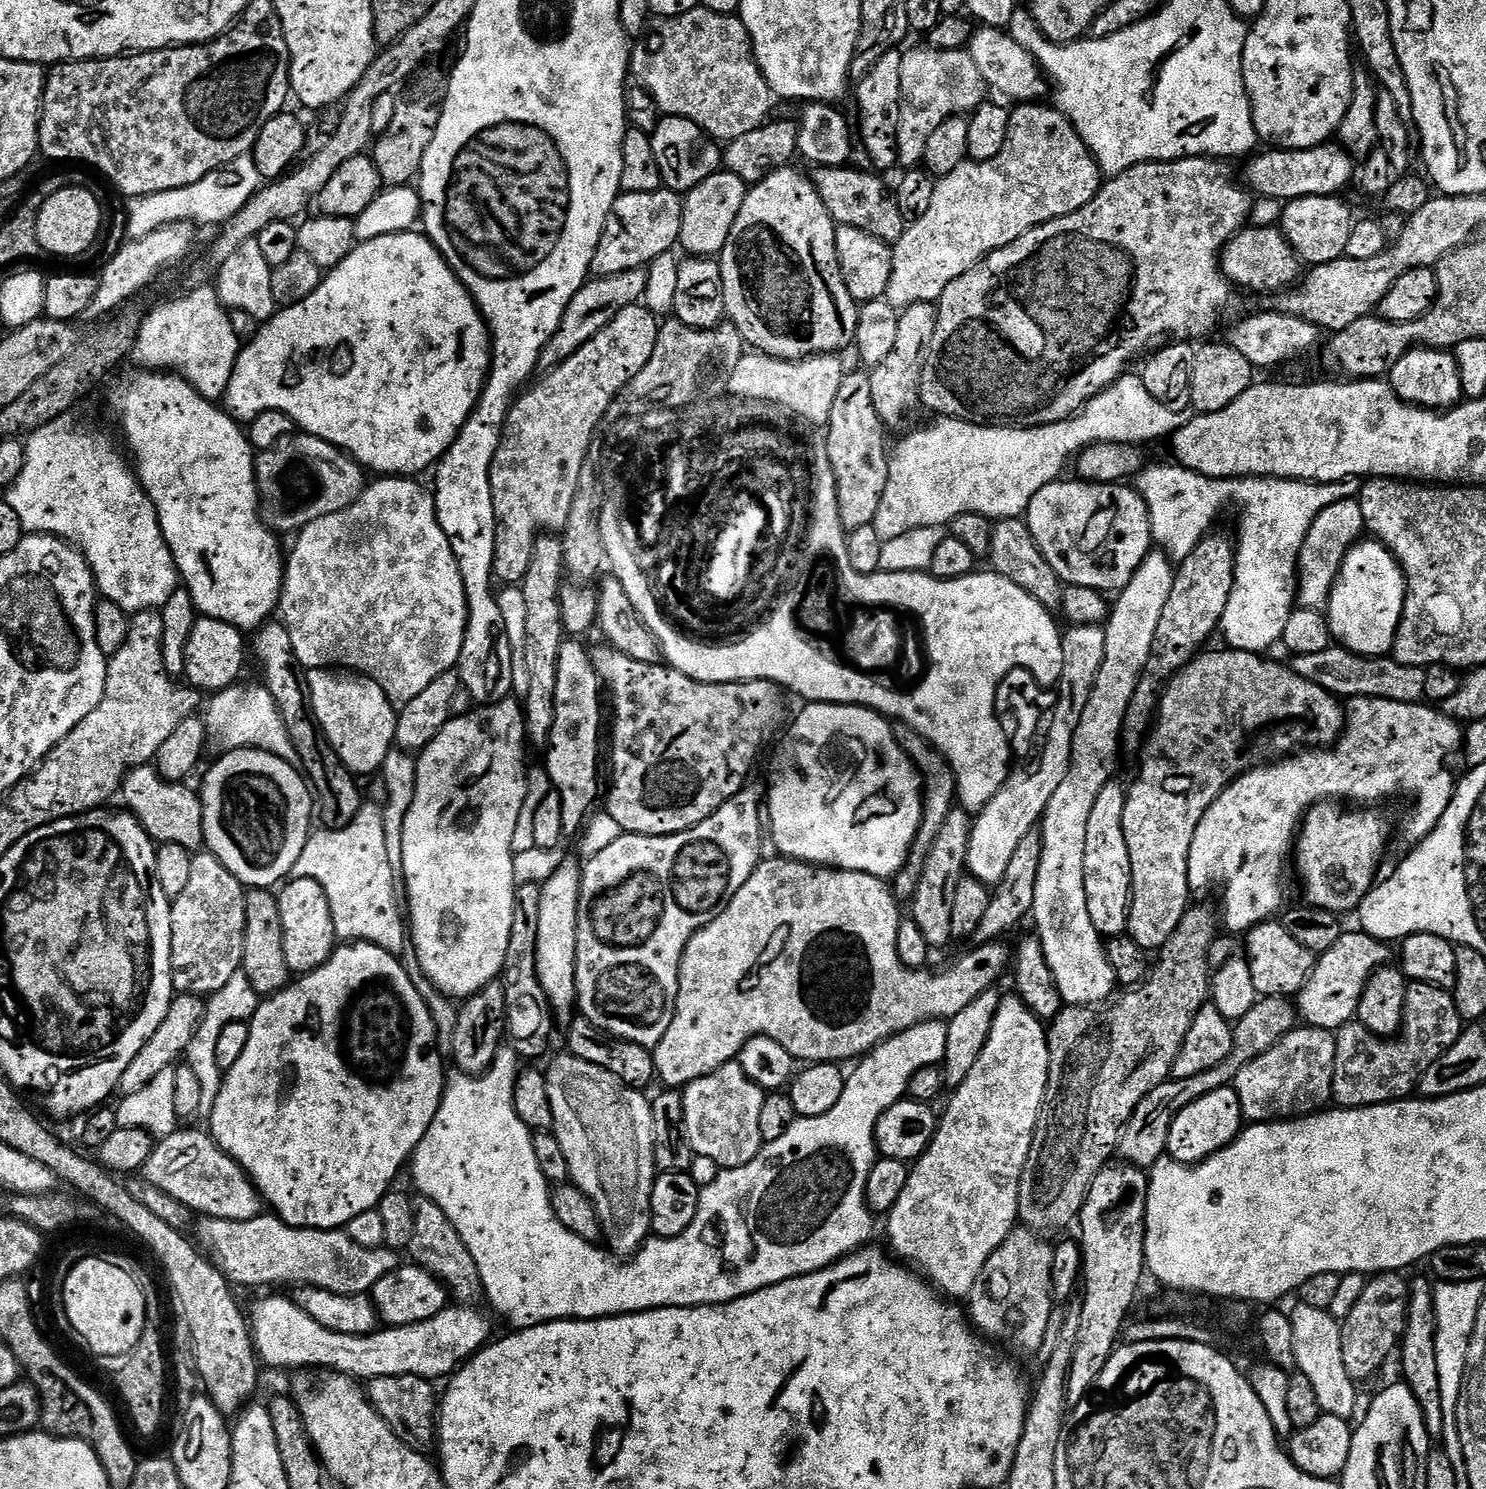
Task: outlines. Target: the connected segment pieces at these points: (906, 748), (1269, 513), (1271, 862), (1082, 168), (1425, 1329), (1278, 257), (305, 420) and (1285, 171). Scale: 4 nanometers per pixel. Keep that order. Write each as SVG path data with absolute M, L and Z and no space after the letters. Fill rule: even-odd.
M896 722L892 724L894 738L900 744L900 748L912 760L917 772L922 777L922 791L924 793L924 816L920 819L920 829L916 832L916 840L912 843L912 849L908 851L908 860L900 867L899 872L894 877L894 896L897 901L911 901L912 895L916 892L916 887L920 881L920 875L924 869L924 860L928 856L930 846L938 834L949 813L954 810L954 801L957 799L956 775L948 766L948 761L930 743L923 740L910 726Z
M1169 462L1169 464L1156 464L1153 468L1151 466L1145 467L1134 480L1136 491L1144 499L1144 505L1148 507L1148 521L1152 527L1153 541L1158 545L1159 551L1163 552L1173 562L1183 560L1189 552L1194 550L1194 546L1198 541L1204 539L1205 536L1213 531L1212 523L1223 514L1224 508L1228 508L1233 504L1240 511L1240 544L1238 540L1238 543L1235 545L1236 565L1234 566L1234 586L1230 590L1230 602L1226 602L1226 614L1222 614L1218 632L1219 635L1224 635L1224 640L1228 643L1225 645L1229 649L1237 652L1254 652L1257 654L1267 653L1267 648L1272 648L1275 644L1279 645L1284 639L1288 615L1294 610L1294 605L1297 603L1297 564L1299 562L1299 551L1302 550L1302 544L1304 539L1306 539L1307 530L1322 510L1339 500L1355 497L1360 491L1360 486L1361 481L1356 478L1339 480L1333 484L1317 484L1311 480L1283 480L1277 476L1246 476L1235 480L1211 480L1209 476L1192 472L1188 468L1181 468L1172 462Z
M1369 696L1351 697L1346 704L1342 731L1335 743L1323 750L1297 751L1281 759L1284 760L1281 764L1272 764L1269 768L1253 766L1241 772L1236 781L1229 784L1224 793L1209 806L1190 842L1188 886L1192 890L1208 888L1211 884L1224 887L1222 924L1229 928L1225 928L1229 933L1247 933L1256 924L1271 921L1275 917L1272 915L1285 907L1282 884L1284 859L1287 856L1289 859L1293 851L1298 827L1312 800L1357 800L1360 803L1357 805L1368 806L1371 800L1384 800L1387 796L1413 796L1416 805L1409 810L1404 820L1405 842L1408 846L1415 846L1432 832L1452 801L1454 779L1447 768L1448 755L1459 744L1461 747L1462 728L1453 717L1440 710L1435 712L1426 705L1424 702L1407 704ZM1312 772L1320 772L1316 776L1316 784L1312 784Z
M1024 102L1009 111L1010 126L1006 130L1006 142L1002 142L1002 150L998 150L998 154L994 154L994 158L989 160L967 159L962 166L958 166L958 170L954 170L950 174L941 176L936 180L934 198L931 200L928 209L926 209L926 214L922 214L922 218L911 221L905 227L902 238L896 240L892 250L892 269L890 270L890 284L886 300L895 309L903 310L911 304L931 304L939 301L945 286L950 282L954 282L954 278L962 278L962 274L966 274L975 264L979 264L980 261L988 257L991 252L998 250L1002 246L1010 246L1010 242L1022 238L1022 234L1026 234L1040 224L1050 222L1054 218L1062 218L1066 214L1074 214L1074 210L1082 210L1082 206L1089 204L1100 193L1100 185L1102 183L1100 167L1097 166L1091 150L1085 146L1082 138L1077 134L1076 127L1071 124L1063 112L1052 106L1043 108L1042 105L1043 103L1040 102Z
M1420 1276L1408 1285L1408 1303L1404 1317L1404 1334L1398 1345L1400 1368L1404 1371L1403 1383L1407 1384L1414 1398L1424 1411L1424 1424L1429 1437L1436 1438L1444 1432L1446 1413L1442 1406L1442 1386L1438 1382L1438 1350L1436 1349L1436 1307L1434 1284Z
M1245 226L1228 241L1220 254L1220 268L1237 289L1275 294L1295 285L1302 276L1302 261L1279 227L1255 228ZM1240 287L1240 288L1239 288Z
M416 230L395 232L382 238L357 243L352 253L321 279L318 290L314 290L310 298L281 307L275 315L263 321L257 332L240 349L234 362L234 374L230 374L230 386L226 386L222 393L222 404L240 422L251 422L259 412L266 410L285 412L301 433L333 444L355 459L361 468L369 473L376 472L372 474L379 474L384 478L412 478L420 474L416 472L424 472L428 467L431 469L443 460L444 453L456 441L460 429L479 404L480 393L484 390L484 382L488 379L491 367L492 341L488 325L484 323L484 317L481 316L467 286L457 278L452 267L444 261L444 256L433 246L427 235Z
M1325 142L1316 148L1277 148L1264 151L1268 152L1261 156L1253 155L1244 168L1243 183L1257 197L1287 202L1307 196L1334 196L1343 193L1343 188L1351 180L1353 183L1358 172L1357 161L1336 142Z

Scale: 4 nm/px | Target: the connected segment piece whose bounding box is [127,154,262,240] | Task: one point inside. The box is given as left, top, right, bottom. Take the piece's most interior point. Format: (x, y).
(212, 200)

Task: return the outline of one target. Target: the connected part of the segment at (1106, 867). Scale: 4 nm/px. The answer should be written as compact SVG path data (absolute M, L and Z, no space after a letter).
M1115 782L1104 784L1094 798L1094 806L1086 822L1084 851L1086 906L1090 906L1090 922L1094 922L1094 926L1104 938L1122 936L1128 931L1128 902L1132 899L1132 875L1130 854L1126 850L1126 838L1122 826L1125 799L1125 785Z

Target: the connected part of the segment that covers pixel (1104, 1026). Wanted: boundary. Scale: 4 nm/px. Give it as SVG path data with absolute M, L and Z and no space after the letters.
M1200 904L1197 908L1196 905L1189 907L1188 911L1184 913L1182 922L1178 922L1178 930L1174 930L1174 934L1170 934L1167 942L1158 949L1157 956L1160 957L1157 958L1156 964L1154 960L1151 965L1150 971L1146 976L1146 982L1125 987L1123 990L1109 996L1107 1000L1099 1000L1096 1004L1074 1004L1061 1007L1060 1013L1047 1025L1048 1049L1050 1050L1048 1089L1044 1095L1043 1109L1032 1135L1030 1154L1020 1179L1020 1193L1018 1194L1018 1202L1020 1203L1018 1220L1023 1227L1031 1228L1033 1232L1049 1234L1048 1232L1056 1232L1059 1228L1066 1227L1071 1220L1073 1223L1079 1217L1082 1206L1086 1202L1086 1194L1090 1190L1094 1178L1104 1169L1105 1164L1113 1159L1113 1149L1119 1145L1120 1135L1124 1132L1126 1122L1134 1114L1138 1102L1142 1102L1142 1098L1146 1098L1146 1094L1150 1094L1150 1090L1154 1090L1159 1084L1164 1083L1165 1080L1171 1077L1174 1058L1178 1058L1178 1050L1182 1048L1182 1042L1186 1038L1186 1030L1190 1030L1190 1022L1194 1022L1198 1010L1202 1010L1210 1000L1210 951L1212 949L1212 941L1218 935L1216 924L1218 928L1217 917L1216 920L1212 917L1212 912L1206 905Z

